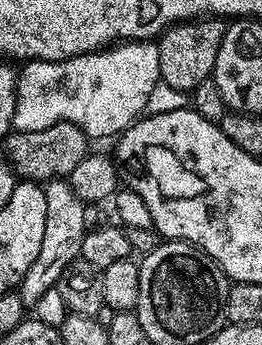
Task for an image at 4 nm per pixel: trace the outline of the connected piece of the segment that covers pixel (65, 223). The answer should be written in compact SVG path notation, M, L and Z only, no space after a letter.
M52 180L43 186L43 191L45 192L45 237L41 240L41 252L37 252L37 260L33 260L29 272L25 272L17 287L23 305L27 308L35 307L44 292L49 292L49 288L58 286L63 281L64 274L79 258L81 240L89 229L88 207L77 196L77 192L73 192L70 181Z

